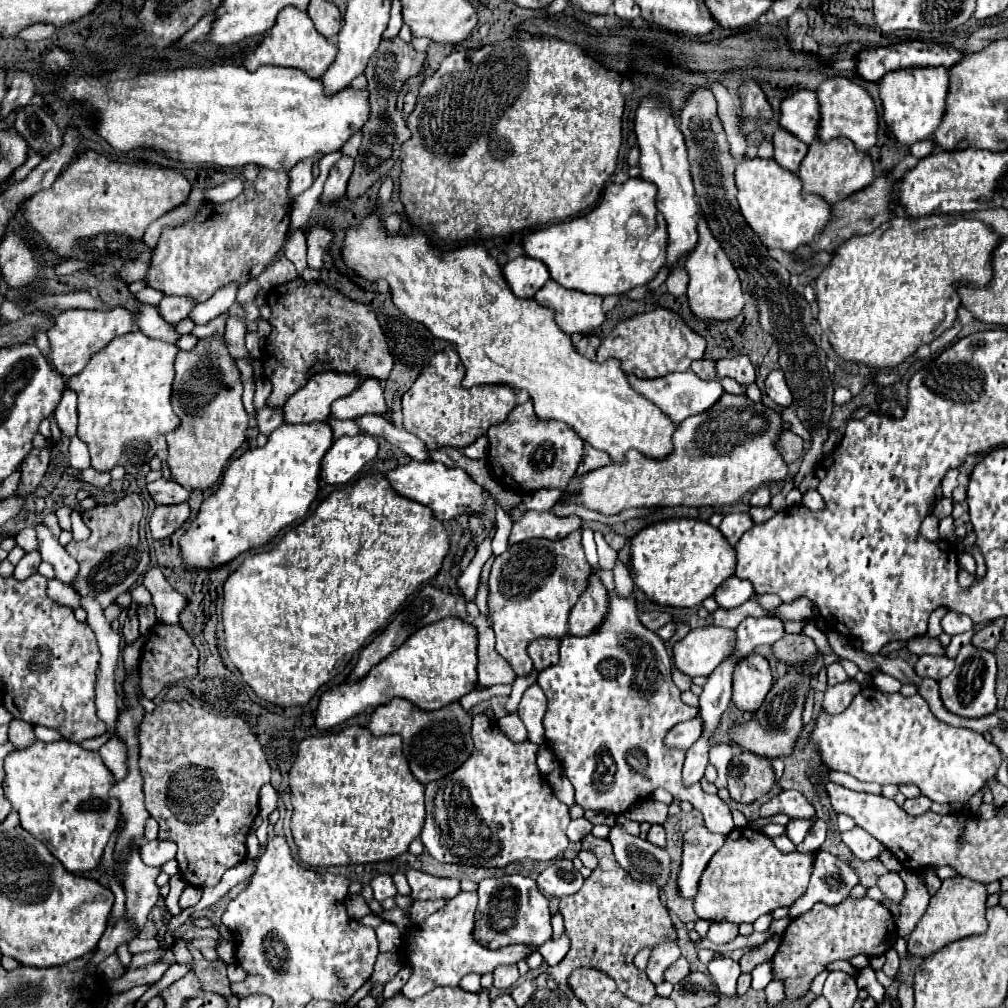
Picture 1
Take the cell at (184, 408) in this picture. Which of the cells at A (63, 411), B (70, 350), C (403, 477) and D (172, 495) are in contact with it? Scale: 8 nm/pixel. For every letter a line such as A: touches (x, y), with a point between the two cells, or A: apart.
A: apart
B: apart
C: apart
D: touches (179, 483)

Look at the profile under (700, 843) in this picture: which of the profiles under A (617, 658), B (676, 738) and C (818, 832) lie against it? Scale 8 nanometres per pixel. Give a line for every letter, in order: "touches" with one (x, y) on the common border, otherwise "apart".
A: touches (714, 831)
B: apart
C: apart

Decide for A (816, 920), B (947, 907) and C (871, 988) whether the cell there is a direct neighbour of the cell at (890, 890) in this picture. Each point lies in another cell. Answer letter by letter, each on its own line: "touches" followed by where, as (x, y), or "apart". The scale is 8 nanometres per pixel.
A: touches (890, 910)
B: apart
C: apart

